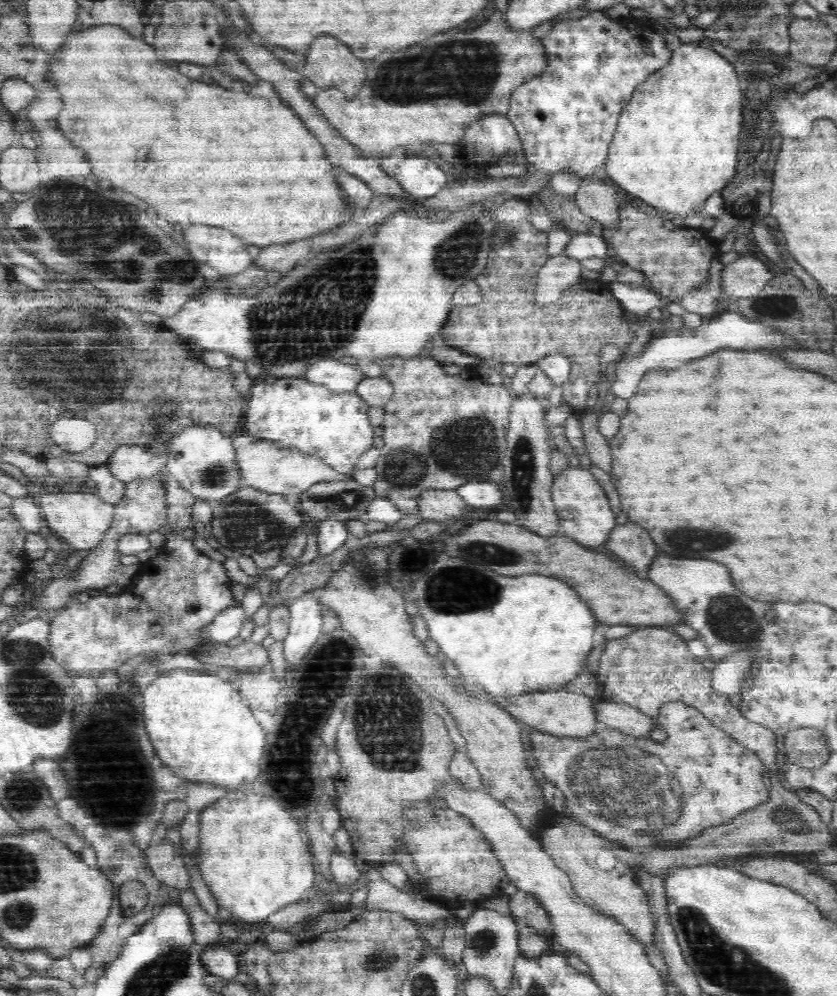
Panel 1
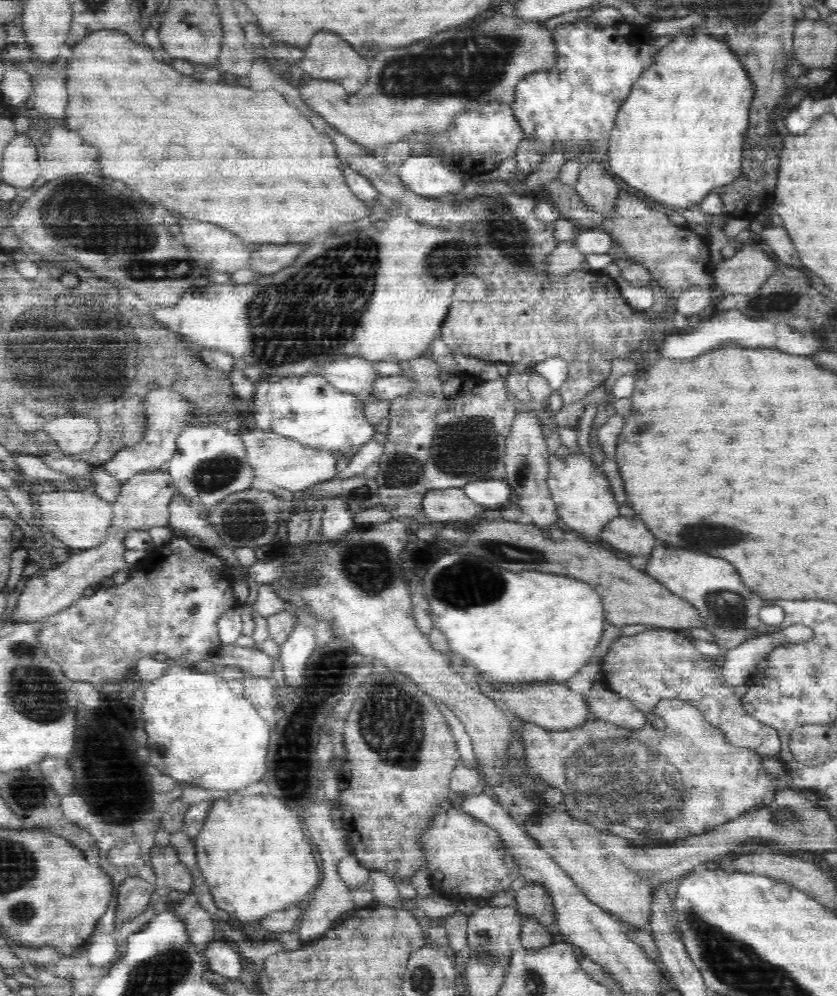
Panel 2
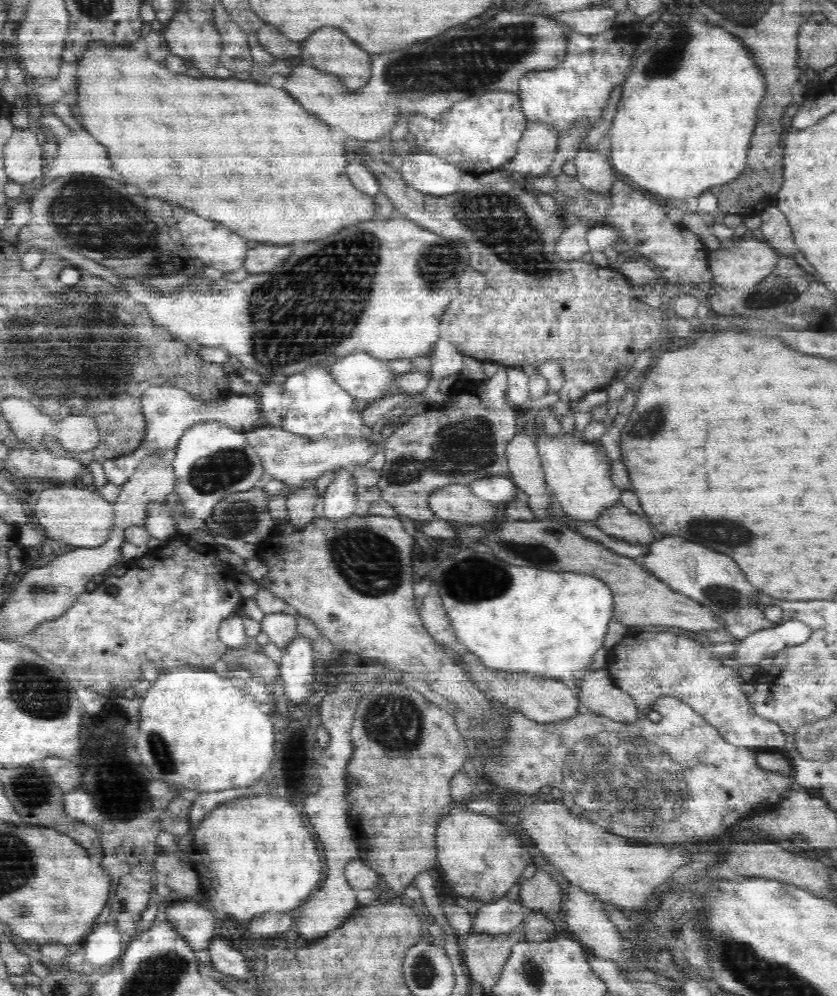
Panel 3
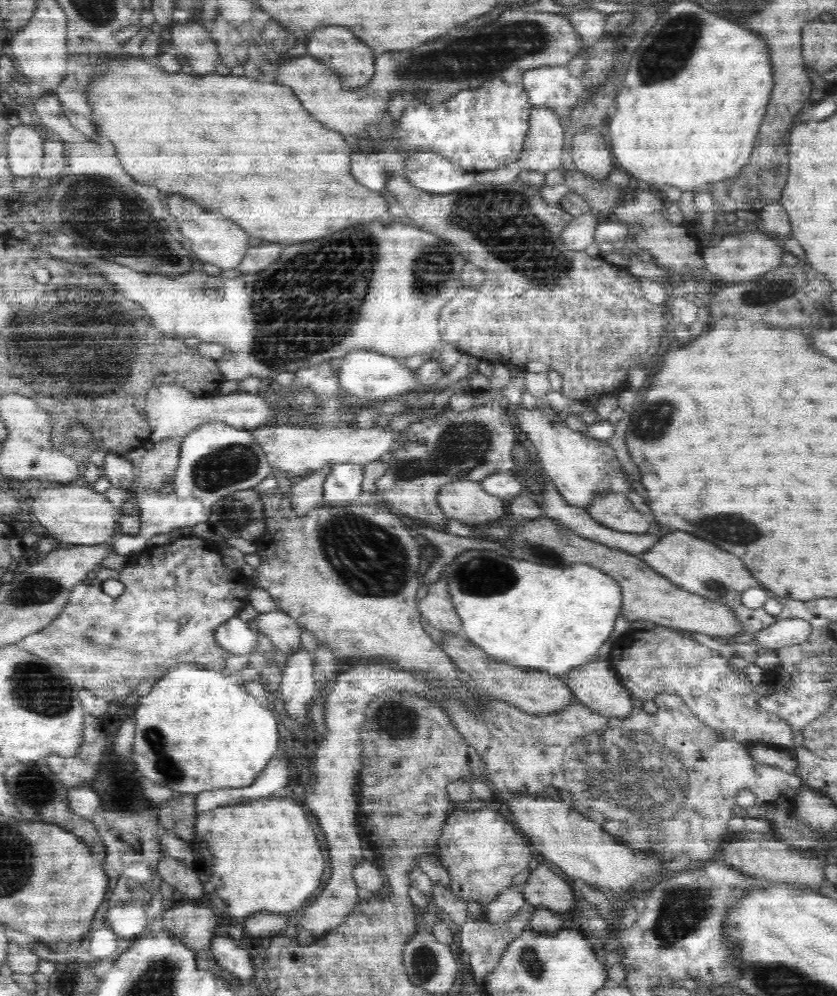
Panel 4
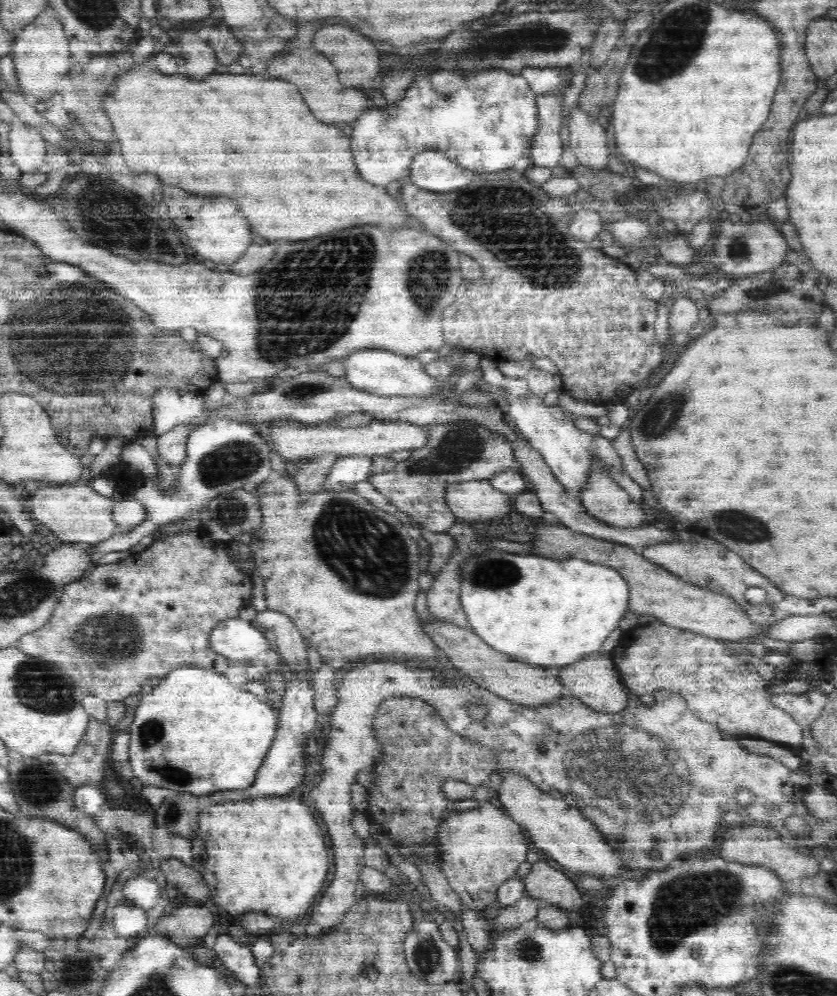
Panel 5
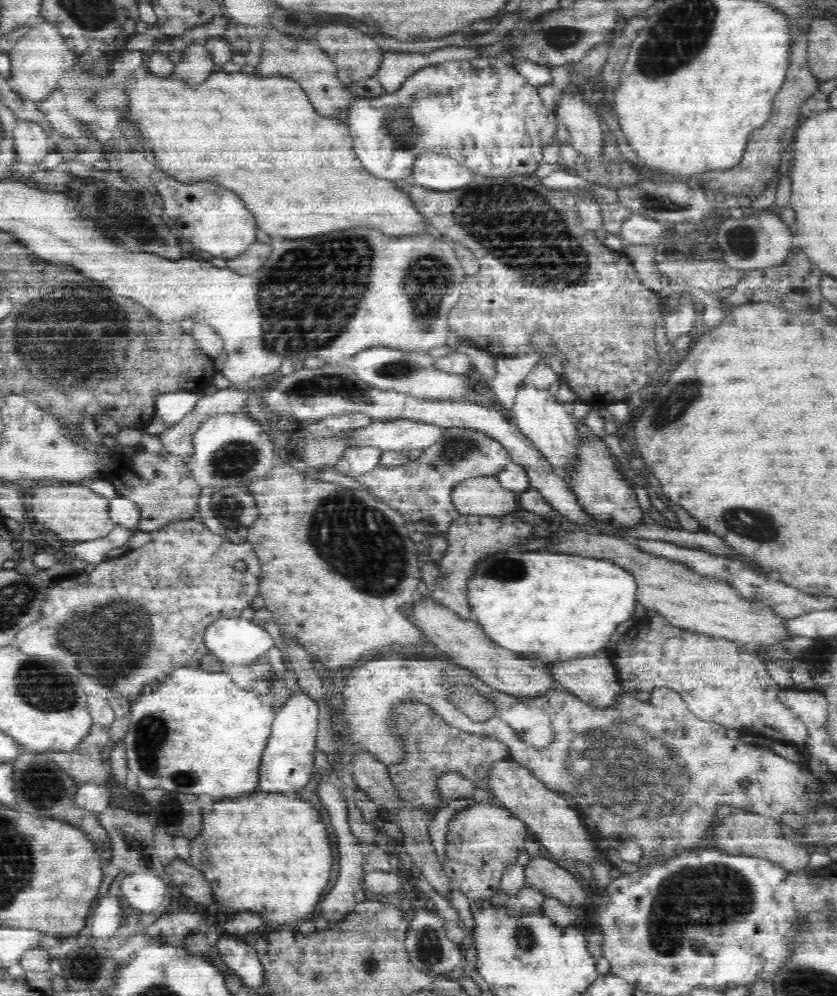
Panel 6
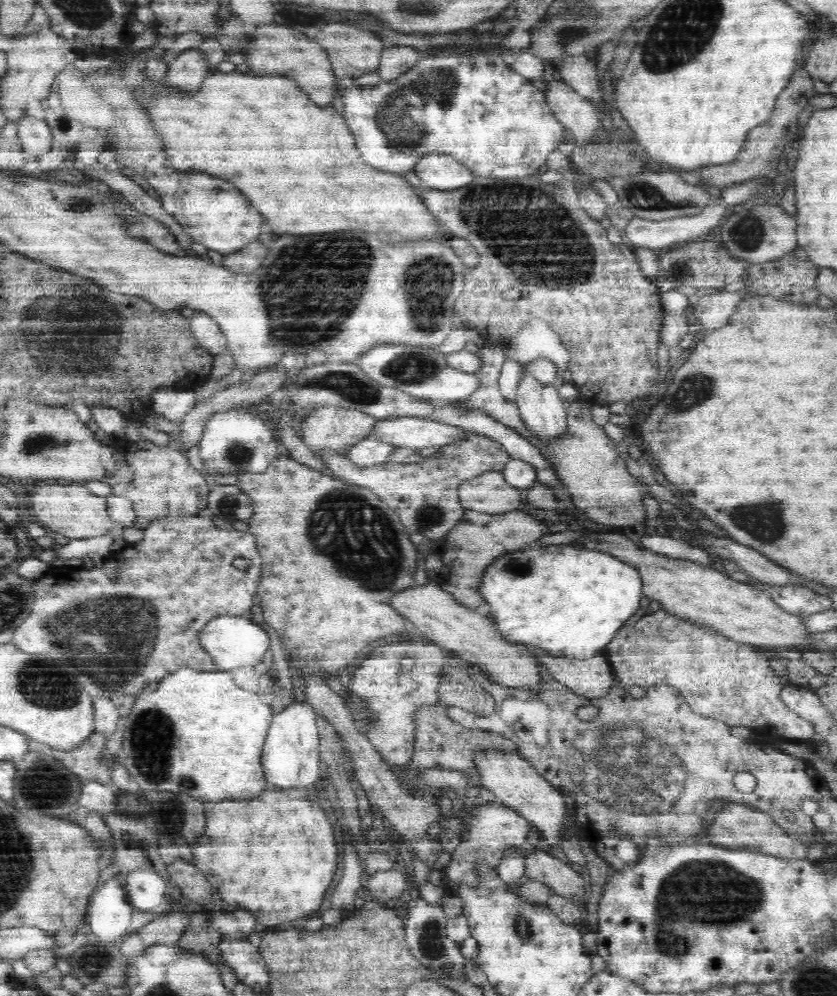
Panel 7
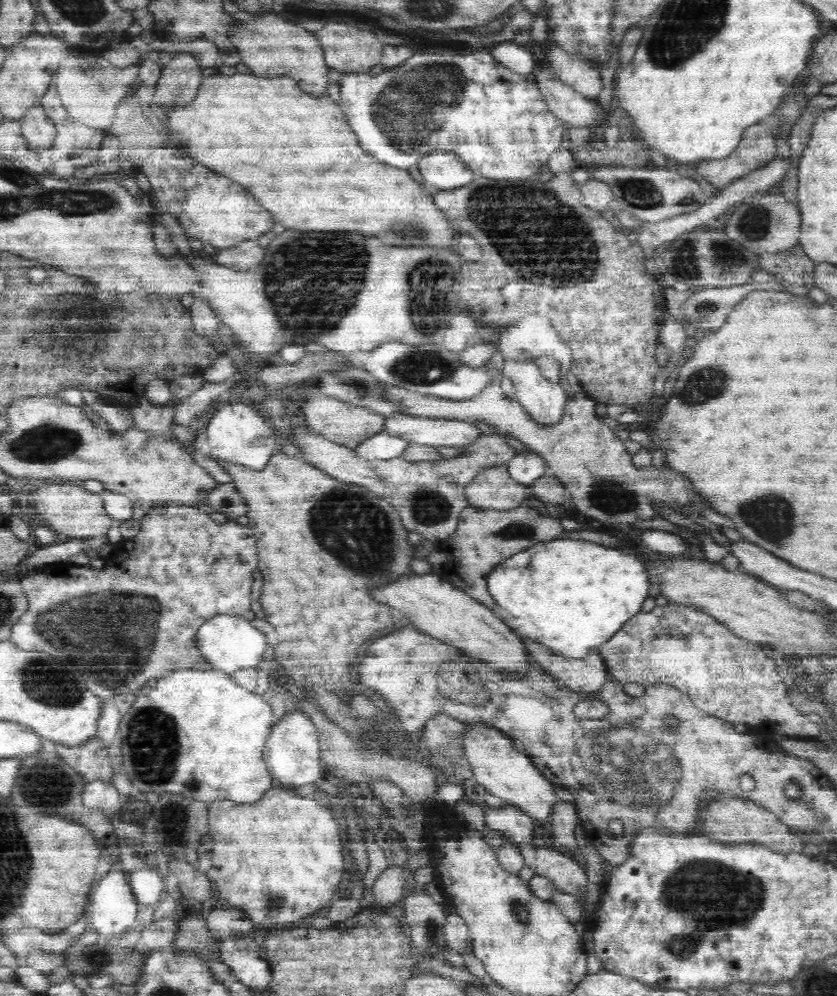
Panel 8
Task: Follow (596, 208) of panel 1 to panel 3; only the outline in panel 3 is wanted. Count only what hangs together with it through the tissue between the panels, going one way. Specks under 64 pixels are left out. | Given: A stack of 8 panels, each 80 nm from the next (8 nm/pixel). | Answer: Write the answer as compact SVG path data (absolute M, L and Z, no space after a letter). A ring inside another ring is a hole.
M580 144L574 157L577 167L578 182L588 191L602 196L609 196L615 180L619 177L611 167L605 155L585 148Z

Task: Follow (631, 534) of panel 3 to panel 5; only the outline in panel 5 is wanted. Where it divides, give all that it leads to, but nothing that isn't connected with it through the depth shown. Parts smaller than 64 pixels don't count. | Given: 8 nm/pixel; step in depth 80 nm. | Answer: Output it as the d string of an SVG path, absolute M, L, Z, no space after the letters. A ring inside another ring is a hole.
M590 456L592 459L592 466L587 472L586 484L583 490L580 491L580 498L582 505L588 511L591 517L597 518L603 523L618 528L638 528L647 524L646 514L631 497L626 493L625 488L621 484L617 484L609 474L609 468L602 463L599 456Z

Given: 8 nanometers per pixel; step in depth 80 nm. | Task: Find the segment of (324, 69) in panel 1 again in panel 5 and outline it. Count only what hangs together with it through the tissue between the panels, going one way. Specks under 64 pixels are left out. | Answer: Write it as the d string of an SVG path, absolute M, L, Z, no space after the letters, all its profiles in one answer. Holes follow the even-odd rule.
M340 24L322 26L320 30L316 30L312 46L314 46L314 50L318 50L320 54L326 54L326 58L330 58L330 62L337 69L338 79L349 90L372 83L377 79L374 74L378 74L378 70L382 70L382 66L380 66L382 50L378 50L378 46L374 46L370 40L362 38L358 34L358 30L352 30L350 26L340 26Z

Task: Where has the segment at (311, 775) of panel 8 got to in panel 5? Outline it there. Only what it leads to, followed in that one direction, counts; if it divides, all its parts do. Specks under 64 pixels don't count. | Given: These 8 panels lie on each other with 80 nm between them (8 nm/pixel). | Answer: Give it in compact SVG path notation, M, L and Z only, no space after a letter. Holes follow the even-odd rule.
M292 672L290 680L285 684L285 692L282 697L282 708L278 712L278 726L276 726L276 738L272 748L268 750L256 780L247 788L242 790L223 790L208 795L212 804L228 802L228 800L258 798L258 796L274 796L274 794L286 794L286 790L296 788L304 778L304 740L312 734L318 718L317 710L314 708L314 689L306 677L300 677L298 673Z

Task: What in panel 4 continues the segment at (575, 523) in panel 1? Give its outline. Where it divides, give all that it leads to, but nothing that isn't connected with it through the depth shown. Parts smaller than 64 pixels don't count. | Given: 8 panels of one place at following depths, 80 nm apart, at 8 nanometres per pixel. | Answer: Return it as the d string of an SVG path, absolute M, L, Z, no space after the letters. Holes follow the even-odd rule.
M518 408L516 418L520 422L520 428L528 434L528 439L532 440L540 466L544 470L543 474L546 474L546 478L552 482L568 505L587 508L596 495L625 495L626 492L634 492L631 484L622 476L620 470L624 469L620 468L614 450L606 441L586 437L580 431L574 432L562 422L552 426L548 422L548 416L544 412L538 412L536 408Z

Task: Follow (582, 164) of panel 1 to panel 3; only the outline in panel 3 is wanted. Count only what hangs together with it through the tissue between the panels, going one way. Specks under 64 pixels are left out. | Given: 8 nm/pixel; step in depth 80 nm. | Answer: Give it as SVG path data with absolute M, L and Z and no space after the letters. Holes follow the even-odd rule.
M617 28L590 36L571 30L570 54L564 62L552 69L530 71L520 80L518 92L527 122L545 122L558 132L580 122L598 124L614 88L626 83L636 46L627 32Z

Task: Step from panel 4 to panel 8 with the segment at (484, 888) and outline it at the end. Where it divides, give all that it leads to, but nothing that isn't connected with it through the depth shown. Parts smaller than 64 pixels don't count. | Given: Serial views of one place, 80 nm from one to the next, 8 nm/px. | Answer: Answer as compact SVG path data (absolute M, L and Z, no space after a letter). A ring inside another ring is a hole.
M514 805L503 808L484 809L485 820L490 829L495 829L513 838L518 843L531 843L534 838L534 827L537 820L525 810Z

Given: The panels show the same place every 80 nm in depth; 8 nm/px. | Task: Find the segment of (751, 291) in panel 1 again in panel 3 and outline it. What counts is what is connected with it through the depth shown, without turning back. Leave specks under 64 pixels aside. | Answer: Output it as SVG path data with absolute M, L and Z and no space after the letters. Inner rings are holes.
M752 237L752 240L734 242L730 248L710 252L707 260L714 282L723 289L748 289L774 272L779 256L766 242Z

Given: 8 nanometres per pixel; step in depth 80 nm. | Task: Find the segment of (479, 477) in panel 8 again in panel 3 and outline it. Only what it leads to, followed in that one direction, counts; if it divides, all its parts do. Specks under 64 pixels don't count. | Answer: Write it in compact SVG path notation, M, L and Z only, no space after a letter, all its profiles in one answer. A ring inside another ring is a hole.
M469 482L450 484L438 490L429 498L429 506L440 521L454 520L476 525L499 519L495 514L498 504L474 496Z

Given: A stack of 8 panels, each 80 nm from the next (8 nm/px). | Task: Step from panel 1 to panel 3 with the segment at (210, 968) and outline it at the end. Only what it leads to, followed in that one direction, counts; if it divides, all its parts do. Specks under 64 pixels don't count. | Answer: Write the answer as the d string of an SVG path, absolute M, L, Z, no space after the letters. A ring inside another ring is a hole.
M218 938L210 942L208 950L211 956L210 963L216 971L232 975L238 980L249 979L247 958L241 948L236 948L230 941Z

